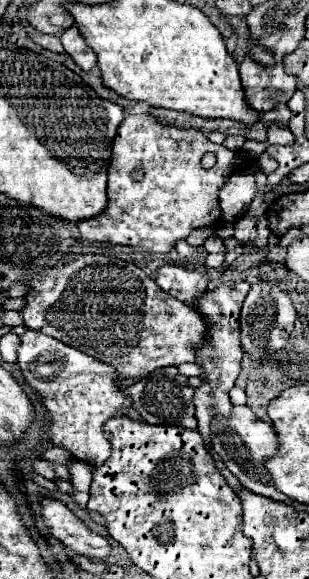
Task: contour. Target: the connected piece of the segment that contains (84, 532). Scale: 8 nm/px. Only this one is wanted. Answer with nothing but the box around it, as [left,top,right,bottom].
[41,498,111,558]

